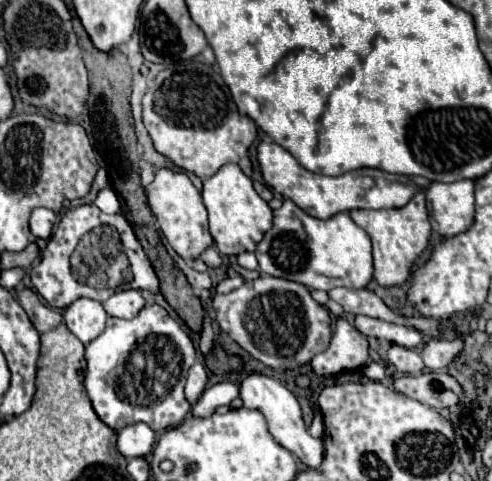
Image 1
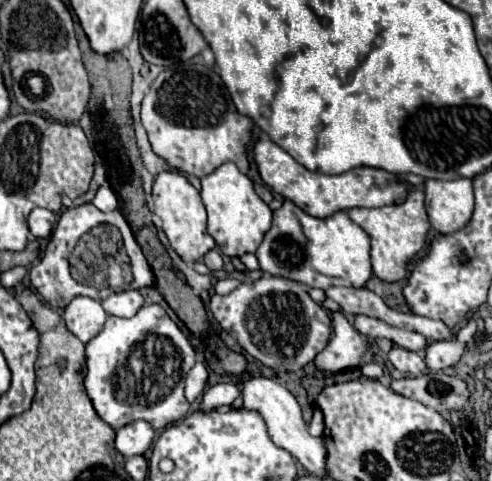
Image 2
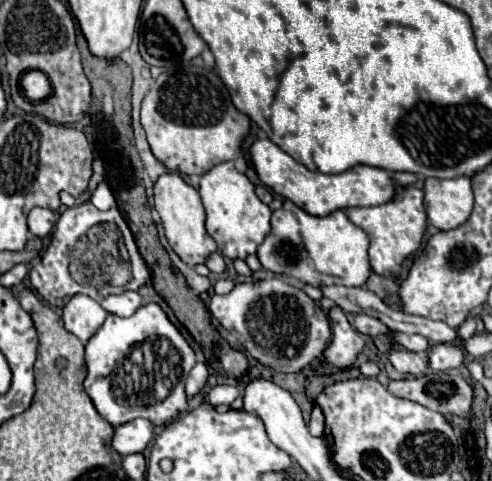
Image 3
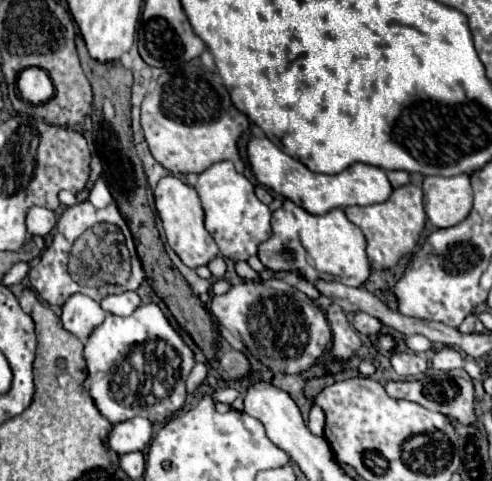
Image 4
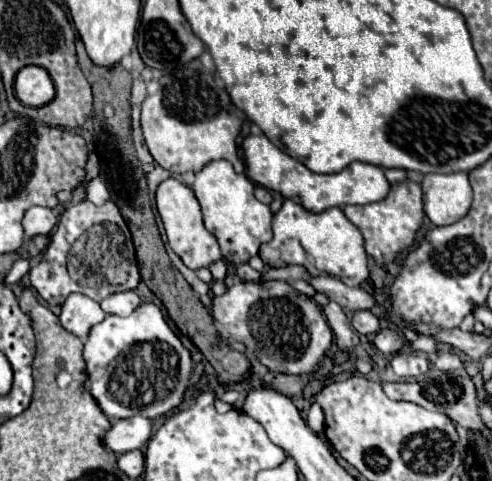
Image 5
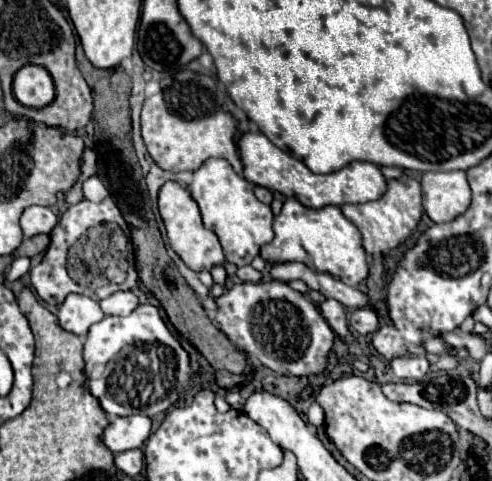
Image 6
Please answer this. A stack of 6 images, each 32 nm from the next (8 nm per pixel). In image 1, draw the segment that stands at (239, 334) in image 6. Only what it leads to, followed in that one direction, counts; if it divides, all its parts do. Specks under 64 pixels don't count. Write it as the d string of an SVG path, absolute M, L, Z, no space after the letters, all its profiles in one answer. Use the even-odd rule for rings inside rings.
M260 276L230 294L216 294L212 304L220 328L266 366L296 370L296 362L298 366L308 364L330 344L330 312L310 296L310 290L304 284L274 276Z

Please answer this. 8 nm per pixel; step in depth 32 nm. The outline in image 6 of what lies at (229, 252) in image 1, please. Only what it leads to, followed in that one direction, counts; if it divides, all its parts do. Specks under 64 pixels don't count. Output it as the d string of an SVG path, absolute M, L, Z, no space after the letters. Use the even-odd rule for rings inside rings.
M206 160L202 168L194 172L194 182L188 186L192 198L198 202L204 226L212 230L224 250L228 262L236 266L246 266L258 256L260 248L274 238L272 232L272 210L254 196L254 184L244 176L236 174L228 160Z

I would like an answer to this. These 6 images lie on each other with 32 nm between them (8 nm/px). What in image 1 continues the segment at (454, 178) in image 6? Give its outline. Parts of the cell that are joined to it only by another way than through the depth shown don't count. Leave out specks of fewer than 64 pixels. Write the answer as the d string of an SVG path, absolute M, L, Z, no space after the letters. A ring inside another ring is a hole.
M432 182L426 190L426 204L430 216L444 228L446 236L466 232L474 220L474 182Z

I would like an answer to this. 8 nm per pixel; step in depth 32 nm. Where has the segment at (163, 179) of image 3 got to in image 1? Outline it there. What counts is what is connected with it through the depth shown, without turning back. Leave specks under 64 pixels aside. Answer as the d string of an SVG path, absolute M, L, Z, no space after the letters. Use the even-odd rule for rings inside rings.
M158 168L154 172L154 180L148 184L148 202L154 212L154 216L160 222L160 230L164 232L168 244L186 260L192 262L212 246L212 236L208 232L208 216L206 216L206 206L202 202L200 192L196 186L190 182L190 178L172 168Z

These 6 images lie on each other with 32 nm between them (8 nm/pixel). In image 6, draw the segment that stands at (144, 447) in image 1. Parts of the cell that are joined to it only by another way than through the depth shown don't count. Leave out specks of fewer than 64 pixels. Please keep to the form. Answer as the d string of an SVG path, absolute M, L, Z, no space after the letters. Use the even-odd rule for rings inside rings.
M122 416L112 418L110 426L104 432L104 444L116 454L132 448L140 448L150 436L152 422L148 416Z

